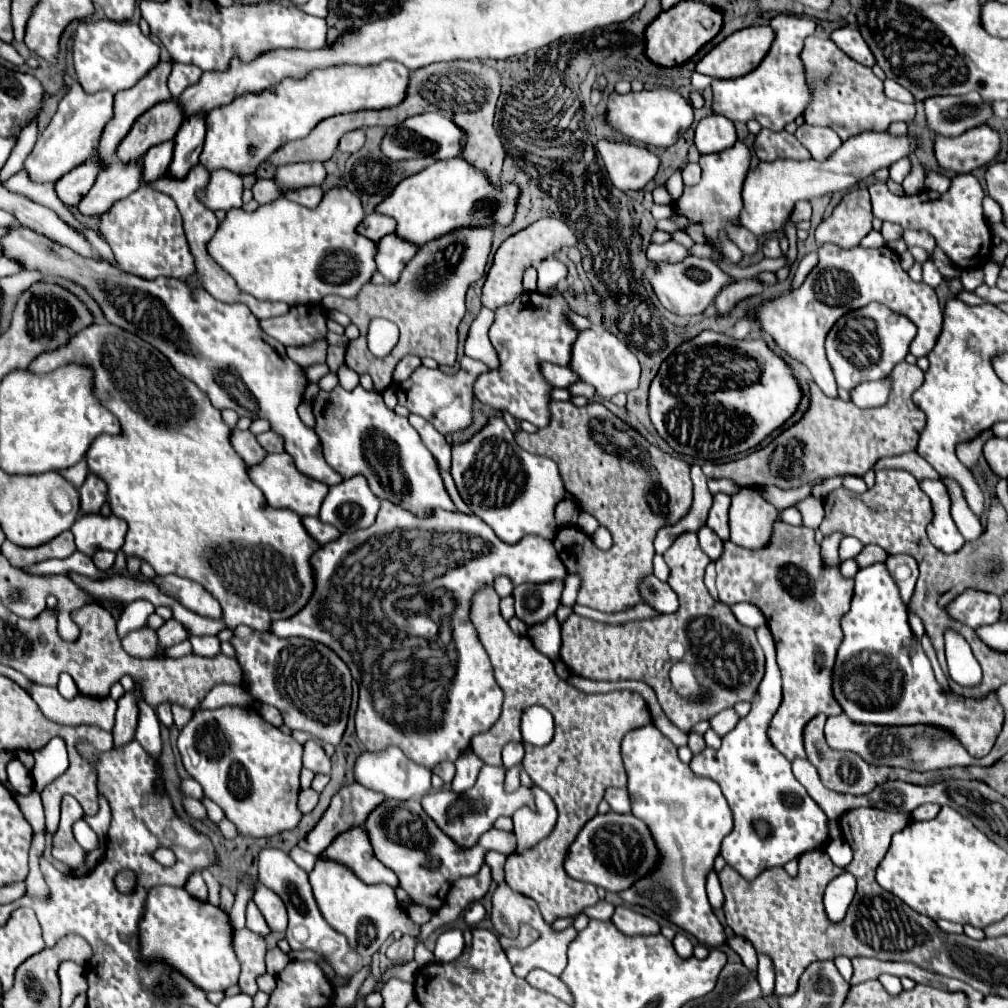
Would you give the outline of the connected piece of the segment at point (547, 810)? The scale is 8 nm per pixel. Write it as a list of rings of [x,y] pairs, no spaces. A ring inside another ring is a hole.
[[[531,787],[533,805],[523,805],[513,813],[513,833],[517,835],[517,849],[531,847],[547,837],[557,821],[553,799],[539,787]]]

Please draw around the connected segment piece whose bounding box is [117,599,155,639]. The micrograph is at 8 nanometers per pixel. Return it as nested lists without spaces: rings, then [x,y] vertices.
[[[137,599],[125,605],[123,615],[117,621],[117,635],[119,639],[123,639],[127,633],[131,633],[133,629],[139,629],[145,625],[147,617],[155,611],[155,607],[147,601],[147,599]]]

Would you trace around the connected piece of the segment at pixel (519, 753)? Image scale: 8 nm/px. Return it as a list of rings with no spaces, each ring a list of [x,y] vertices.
[[[507,743],[503,749],[503,765],[511,769],[523,761],[523,755],[525,755],[523,743]]]

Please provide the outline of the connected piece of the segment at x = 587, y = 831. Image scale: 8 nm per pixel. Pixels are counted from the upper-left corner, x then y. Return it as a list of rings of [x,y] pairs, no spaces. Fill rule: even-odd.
[[[605,813],[595,815],[591,821],[585,823],[577,839],[571,843],[567,857],[565,857],[565,871],[585,883],[593,883],[603,887],[605,891],[623,891],[629,889],[639,877],[651,871],[657,859],[657,847],[651,839],[647,825],[643,825],[635,815],[619,815],[619,813]]]

